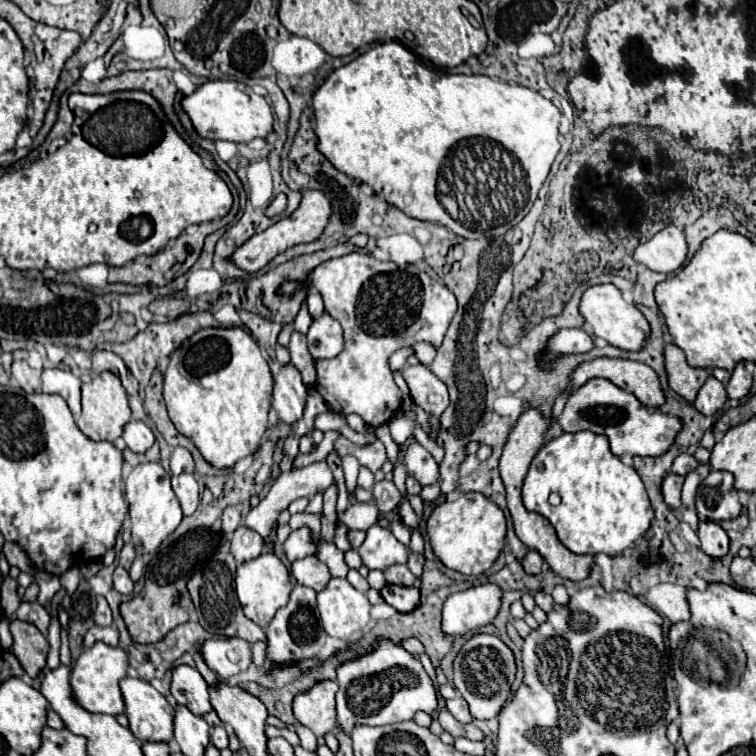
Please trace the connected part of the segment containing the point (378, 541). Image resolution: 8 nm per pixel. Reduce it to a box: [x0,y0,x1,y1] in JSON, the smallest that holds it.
[357,524,409,570]

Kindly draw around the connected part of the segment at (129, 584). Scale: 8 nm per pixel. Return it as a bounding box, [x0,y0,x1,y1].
[113,566,133,594]

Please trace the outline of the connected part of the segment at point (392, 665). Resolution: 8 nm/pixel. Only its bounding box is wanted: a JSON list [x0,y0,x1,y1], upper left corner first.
[337,638,437,734]

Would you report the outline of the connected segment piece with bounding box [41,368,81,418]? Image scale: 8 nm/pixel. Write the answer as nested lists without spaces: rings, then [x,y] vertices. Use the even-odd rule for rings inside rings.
[[[43,370],[43,392],[45,394],[59,394],[67,402],[73,418],[81,412],[81,382],[67,370]]]

